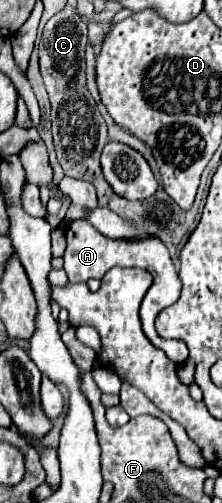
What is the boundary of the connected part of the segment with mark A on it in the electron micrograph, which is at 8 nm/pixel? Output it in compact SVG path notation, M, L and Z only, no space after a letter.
M73 220L71 224L67 224L65 236L67 236L67 250L63 254L63 260L65 260L65 272L69 276L69 282L87 282L89 278L103 278L105 272L111 270L113 266L139 266L139 268L145 268L147 272L153 274L153 284L144 296L139 310L145 336L157 348L161 348L175 364L185 362L187 354L189 354L185 342L161 338L155 330L155 316L163 308L177 302L177 298L181 294L181 280L179 280L177 270L171 262L167 246L157 236L155 238L153 236L141 236L141 238L133 238L133 240L113 240L113 238L103 236L99 230L95 230L87 220Z

